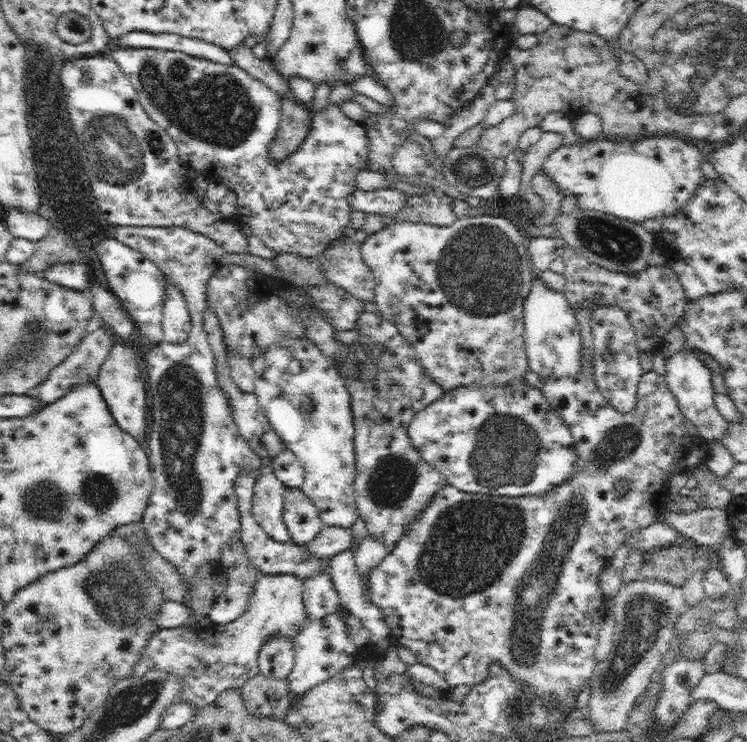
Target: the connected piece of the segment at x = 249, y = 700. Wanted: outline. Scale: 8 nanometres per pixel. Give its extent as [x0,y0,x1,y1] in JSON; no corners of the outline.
[241,673,291,721]

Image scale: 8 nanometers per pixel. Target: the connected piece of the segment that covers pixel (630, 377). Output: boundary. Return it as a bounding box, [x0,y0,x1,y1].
[590,305,643,414]

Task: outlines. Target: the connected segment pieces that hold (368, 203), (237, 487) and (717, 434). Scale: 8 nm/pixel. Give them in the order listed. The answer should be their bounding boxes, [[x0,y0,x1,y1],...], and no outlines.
[[347,188,407,217],[234,472,329,581],[665,347,729,444]]

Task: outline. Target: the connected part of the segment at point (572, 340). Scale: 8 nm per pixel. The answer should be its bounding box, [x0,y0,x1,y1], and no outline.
[523,274,581,378]

